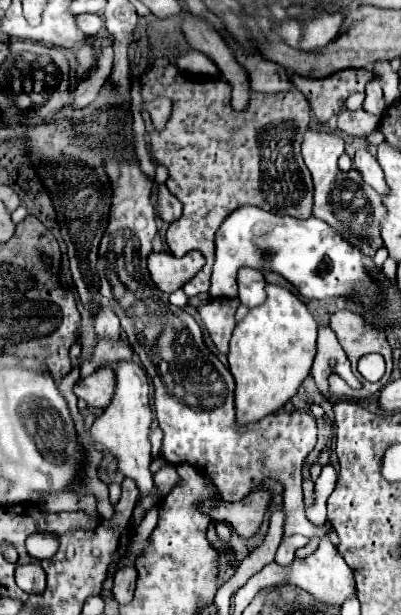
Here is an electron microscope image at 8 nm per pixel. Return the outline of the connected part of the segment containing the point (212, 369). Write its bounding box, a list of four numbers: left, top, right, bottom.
[97,121,325,537]

